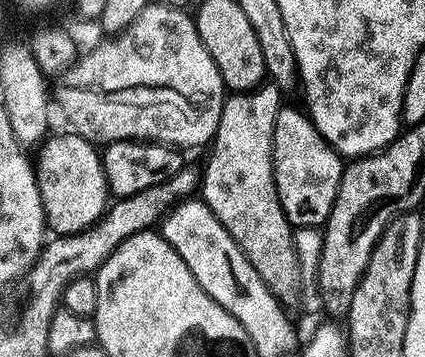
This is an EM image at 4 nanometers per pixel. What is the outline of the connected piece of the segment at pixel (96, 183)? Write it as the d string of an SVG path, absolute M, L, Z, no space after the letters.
M76 134L54 136L42 145L43 153L39 160L37 158L40 196L48 229L56 237L75 236L95 227L107 215L113 197L105 178L100 149Z

